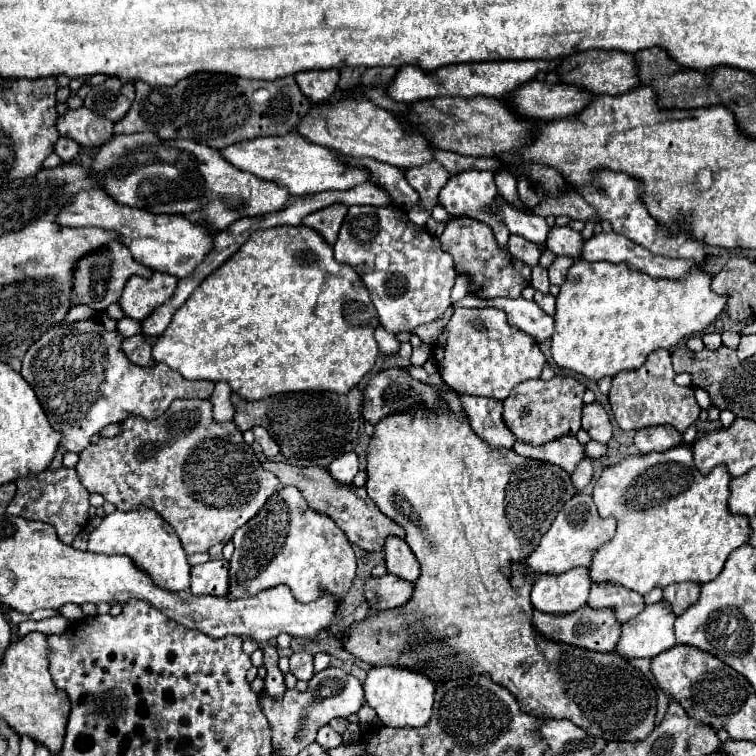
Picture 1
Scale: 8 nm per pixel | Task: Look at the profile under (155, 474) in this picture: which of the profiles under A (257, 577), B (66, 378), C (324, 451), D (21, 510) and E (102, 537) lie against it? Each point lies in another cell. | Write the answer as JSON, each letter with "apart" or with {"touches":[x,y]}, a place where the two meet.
{"A":{"touches":[256,514]},"B":{"touches":[177,399]},"C":{"touches":[237,427]},"D":{"touches":[80,480]},"E":{"touches":[160,517]}}

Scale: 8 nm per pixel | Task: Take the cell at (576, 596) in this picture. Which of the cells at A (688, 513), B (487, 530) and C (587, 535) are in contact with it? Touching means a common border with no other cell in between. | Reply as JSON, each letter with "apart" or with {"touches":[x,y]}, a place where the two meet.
{"A":{"touches":[589,575]},"B":{"touches":[529,596]},"C":{"touches":[560,573]}}

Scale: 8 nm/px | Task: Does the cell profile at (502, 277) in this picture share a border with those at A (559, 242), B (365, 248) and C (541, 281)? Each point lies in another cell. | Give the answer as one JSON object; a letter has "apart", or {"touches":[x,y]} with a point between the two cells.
{"A":"apart","B":{"touches":[449,254]},"C":{"touches":[531,275]}}

